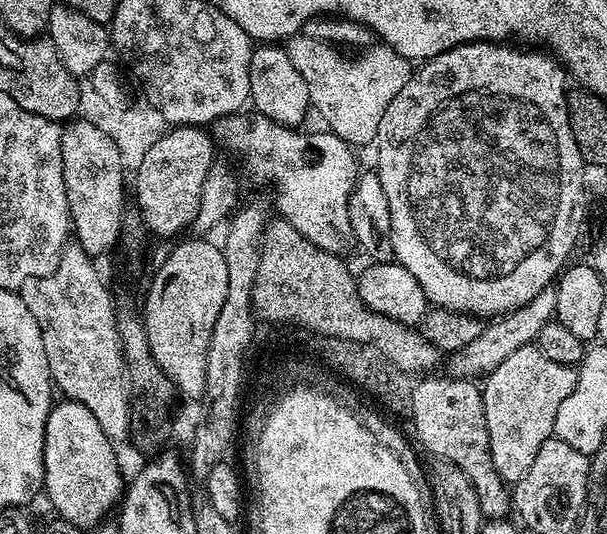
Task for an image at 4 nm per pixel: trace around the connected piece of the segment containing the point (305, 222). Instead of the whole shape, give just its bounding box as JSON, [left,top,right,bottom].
[213,111,361,255]

